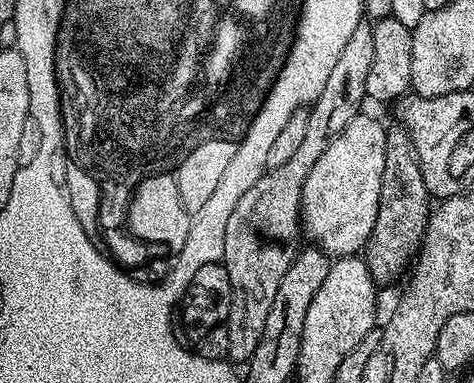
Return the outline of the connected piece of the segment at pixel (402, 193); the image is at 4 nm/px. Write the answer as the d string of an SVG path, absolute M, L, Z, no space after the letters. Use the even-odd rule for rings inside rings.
M393 126L386 127L384 177L380 181L376 225L372 225L370 240L364 248L368 273L372 273L375 284L382 289L389 283L396 282L402 274L407 274L426 235L426 222L429 221L432 210L432 197L424 185L424 173L420 173L418 154L412 145L412 137L405 127Z

